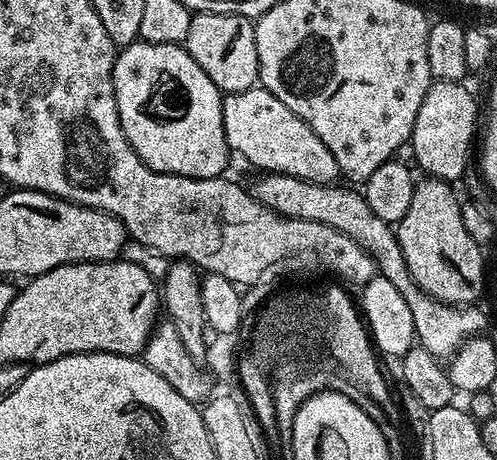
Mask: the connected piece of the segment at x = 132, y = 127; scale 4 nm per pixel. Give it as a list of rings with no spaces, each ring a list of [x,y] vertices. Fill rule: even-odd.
[[[138,39],[134,44],[120,47],[113,66],[113,90],[121,130],[125,130],[129,146],[154,172],[189,178],[213,178],[226,173],[229,149],[223,125],[224,93],[219,91],[213,78],[193,62],[183,44],[150,44]]]

